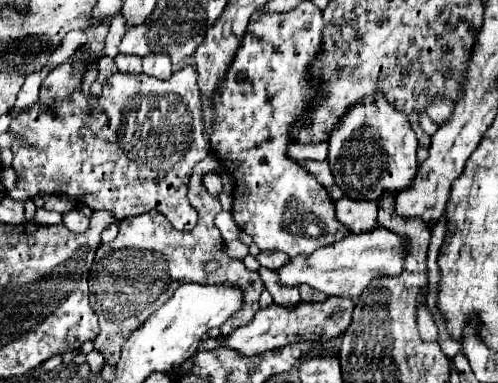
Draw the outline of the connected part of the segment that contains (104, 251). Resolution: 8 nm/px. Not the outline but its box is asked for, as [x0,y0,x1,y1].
[89,157,265,365]

